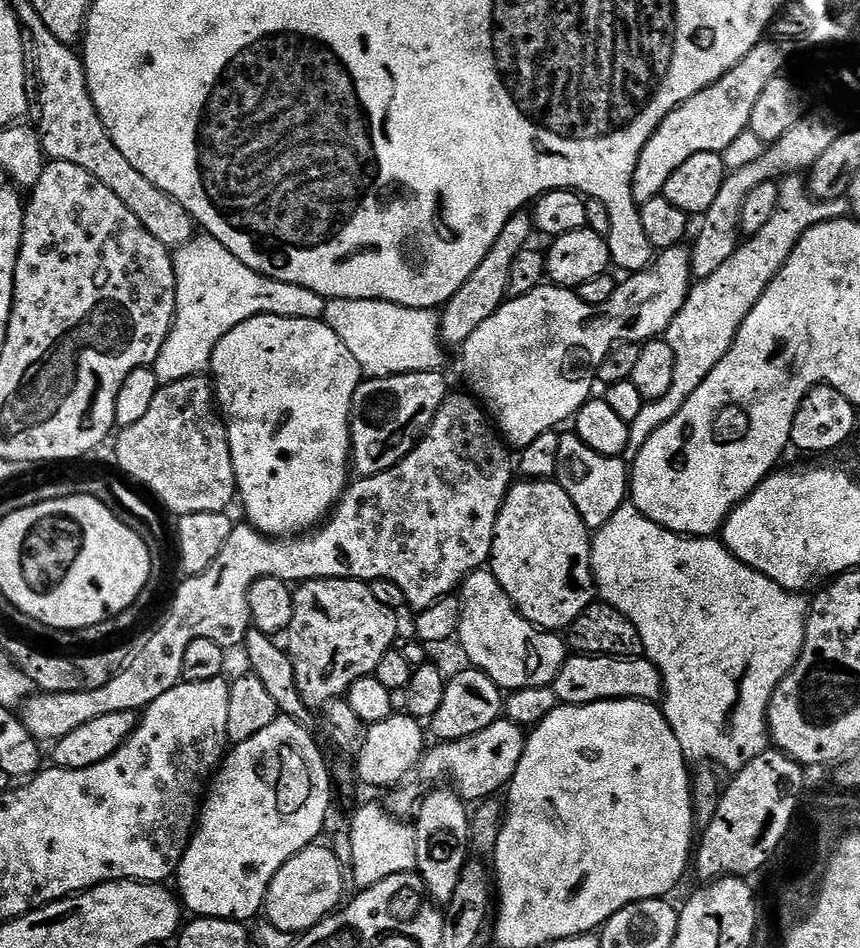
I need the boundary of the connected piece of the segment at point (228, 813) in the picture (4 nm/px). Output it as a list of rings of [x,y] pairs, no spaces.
[[[277,718],[274,722],[270,722],[270,726],[266,726],[266,730],[254,734],[254,738],[246,738],[246,742],[235,745],[225,755],[222,767],[211,777],[210,783],[207,785],[206,795],[203,797],[202,807],[198,812],[198,827],[193,831],[192,839],[188,841],[188,848],[184,851],[183,858],[180,859],[180,865],[177,866],[174,877],[174,883],[180,887],[180,892],[178,891],[179,899],[187,911],[188,908],[192,911],[193,917],[213,916],[223,920],[255,921],[258,913],[264,907],[264,899],[274,874],[278,874],[278,870],[282,870],[282,866],[286,862],[290,862],[290,858],[294,858],[294,854],[298,854],[302,849],[308,848],[321,839],[319,837],[320,831],[323,830],[324,823],[328,820],[328,807],[332,804],[334,780],[330,775],[330,768],[324,765],[324,756],[320,753],[319,746],[316,745],[316,738],[313,733],[308,732],[302,726],[298,726],[298,722],[287,718]]]

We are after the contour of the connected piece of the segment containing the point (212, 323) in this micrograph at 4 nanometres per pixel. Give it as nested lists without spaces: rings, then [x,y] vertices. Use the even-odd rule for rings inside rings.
[[[200,234],[188,244],[175,249],[174,274],[176,275],[176,317],[168,335],[168,341],[162,346],[158,358],[151,364],[151,370],[156,375],[160,385],[182,382],[182,378],[203,376],[211,369],[212,355],[230,330],[242,322],[255,316],[281,316],[282,318],[310,318],[319,320],[324,315],[325,297],[318,295],[314,290],[306,290],[306,286],[294,286],[290,282],[278,282],[263,276],[261,272],[250,270],[222,242],[212,236]]]

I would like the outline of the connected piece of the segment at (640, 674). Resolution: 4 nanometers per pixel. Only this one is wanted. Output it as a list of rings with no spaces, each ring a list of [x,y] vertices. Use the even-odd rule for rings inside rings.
[[[569,655],[558,678],[551,685],[557,701],[566,704],[593,704],[603,700],[646,700],[656,702],[663,697],[664,679],[647,658],[614,658],[613,656]]]

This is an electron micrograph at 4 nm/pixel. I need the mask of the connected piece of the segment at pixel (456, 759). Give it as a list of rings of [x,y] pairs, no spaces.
[[[506,719],[494,721],[486,730],[478,730],[470,738],[449,740],[437,743],[437,748],[429,747],[416,765],[414,780],[424,787],[432,790],[443,785],[449,776],[451,787],[465,802],[484,802],[496,791],[507,789],[512,783],[514,774],[518,770],[518,762],[522,762],[524,745],[526,743],[525,729],[519,728],[514,722]]]

